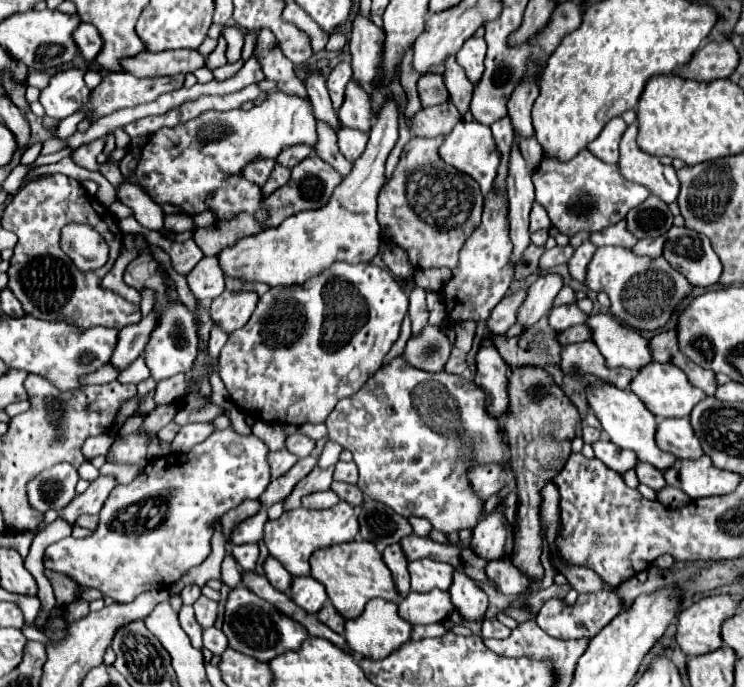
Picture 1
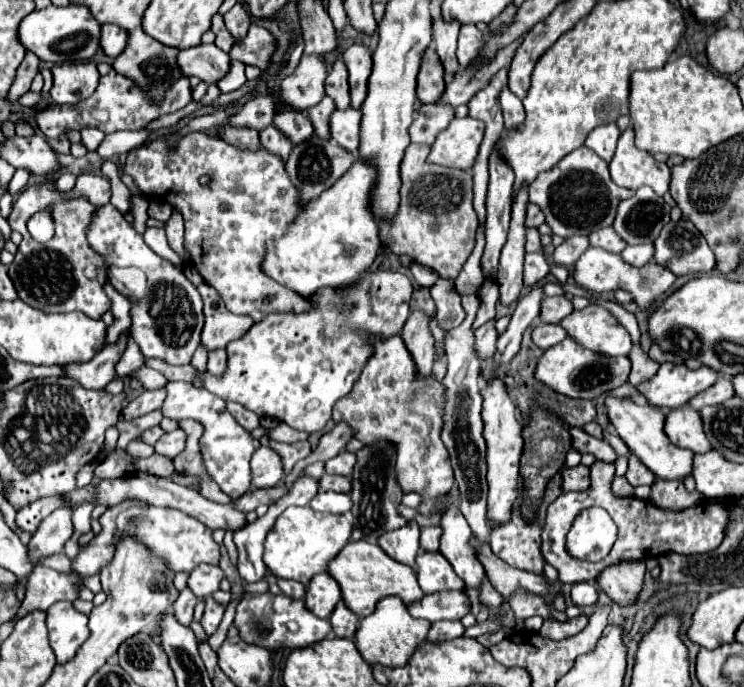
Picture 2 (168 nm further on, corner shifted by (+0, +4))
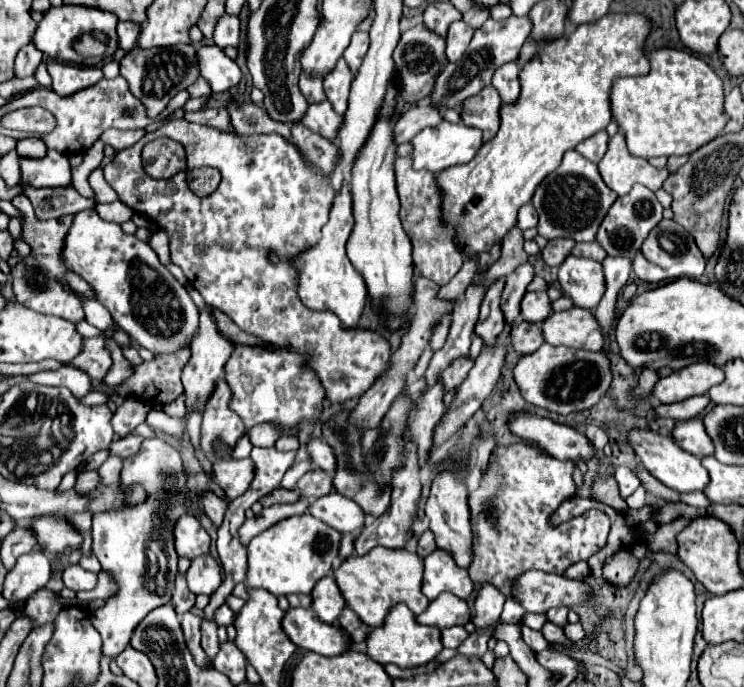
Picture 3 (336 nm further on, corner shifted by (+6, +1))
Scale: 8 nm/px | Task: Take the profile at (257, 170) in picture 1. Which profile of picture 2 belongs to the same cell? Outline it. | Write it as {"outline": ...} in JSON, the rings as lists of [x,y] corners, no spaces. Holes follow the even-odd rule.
{"outline":[[[224,126],[222,128],[222,140],[226,140],[228,144],[240,148],[240,150],[260,150],[260,136],[256,130],[244,130],[244,128],[232,128],[232,126]]]}

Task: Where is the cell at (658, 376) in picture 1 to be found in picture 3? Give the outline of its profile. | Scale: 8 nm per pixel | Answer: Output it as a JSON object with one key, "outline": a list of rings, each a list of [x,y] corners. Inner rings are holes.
{"outline":[[[692,363],[680,371],[662,377],[654,387],[654,397],[660,403],[676,403],[694,395],[704,395],[712,385],[724,381],[724,369],[712,363]]]}

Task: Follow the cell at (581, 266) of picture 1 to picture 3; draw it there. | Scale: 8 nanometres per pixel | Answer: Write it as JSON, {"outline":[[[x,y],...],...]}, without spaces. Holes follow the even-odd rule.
{"outline":[[[568,239],[548,241],[548,245],[540,251],[540,255],[542,255],[542,259],[544,259],[548,265],[560,265],[560,263],[568,257],[568,253],[570,253],[570,249],[574,247],[574,243],[576,243],[576,241],[568,241]]]}

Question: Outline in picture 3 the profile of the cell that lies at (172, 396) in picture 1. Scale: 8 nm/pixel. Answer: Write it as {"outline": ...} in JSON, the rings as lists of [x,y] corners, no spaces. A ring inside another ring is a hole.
{"outline":[[[126,399],[116,411],[114,411],[114,417],[110,421],[114,433],[118,437],[126,437],[136,425],[144,423],[146,419],[146,413],[150,411],[150,405],[140,399]]]}

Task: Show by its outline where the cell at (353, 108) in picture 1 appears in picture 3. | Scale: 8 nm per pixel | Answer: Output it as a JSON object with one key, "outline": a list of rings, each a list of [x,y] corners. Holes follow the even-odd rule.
{"outline":[[[356,31],[356,33],[352,35],[352,41],[350,41],[348,49],[344,51],[344,59],[348,61],[352,73],[356,73],[356,69],[360,67],[360,63],[362,63],[362,59],[364,59],[364,53],[368,51],[368,45],[370,45],[370,41],[368,41],[368,31]]]}

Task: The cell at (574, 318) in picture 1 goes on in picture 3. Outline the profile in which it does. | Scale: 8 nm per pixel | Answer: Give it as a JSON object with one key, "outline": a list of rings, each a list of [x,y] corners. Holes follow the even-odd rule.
{"outline":[[[546,291],[526,293],[524,299],[522,299],[522,303],[520,303],[520,313],[530,323],[542,323],[544,317],[548,317],[552,313],[550,299],[548,299]]]}

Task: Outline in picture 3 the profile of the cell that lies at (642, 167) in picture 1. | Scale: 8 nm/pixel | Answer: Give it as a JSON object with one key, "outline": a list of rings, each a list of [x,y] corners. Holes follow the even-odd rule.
{"outline":[[[622,131],[610,137],[608,151],[600,159],[598,171],[604,183],[618,195],[626,195],[634,183],[640,183],[652,191],[658,191],[664,179],[670,175],[668,169],[656,169],[646,159],[630,155],[626,149]]]}

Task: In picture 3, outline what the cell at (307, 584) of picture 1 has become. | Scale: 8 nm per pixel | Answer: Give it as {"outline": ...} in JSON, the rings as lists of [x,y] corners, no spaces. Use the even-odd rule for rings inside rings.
{"outline":[[[332,575],[322,577],[316,583],[316,589],[312,589],[312,609],[318,613],[318,617],[326,623],[334,623],[340,613],[344,611],[346,601],[334,581]]]}

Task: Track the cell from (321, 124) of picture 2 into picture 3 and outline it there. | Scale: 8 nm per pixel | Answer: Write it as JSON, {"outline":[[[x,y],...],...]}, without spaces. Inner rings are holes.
{"outline":[[[308,73],[300,75],[300,91],[306,97],[308,103],[320,103],[324,101],[324,89],[320,77],[308,77]]]}

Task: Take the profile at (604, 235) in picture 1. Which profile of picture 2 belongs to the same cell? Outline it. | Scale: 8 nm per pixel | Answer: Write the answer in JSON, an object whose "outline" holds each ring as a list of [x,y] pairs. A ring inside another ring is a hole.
{"outline":[[[606,226],[606,230],[596,230],[594,234],[590,234],[590,246],[598,246],[608,252],[620,254],[626,248],[626,242],[622,242],[622,238],[614,234],[612,226]]]}

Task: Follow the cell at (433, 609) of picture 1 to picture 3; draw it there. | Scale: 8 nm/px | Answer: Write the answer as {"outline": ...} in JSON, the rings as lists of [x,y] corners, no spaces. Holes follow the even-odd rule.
{"outline":[[[440,593],[430,607],[416,617],[420,625],[430,625],[438,629],[454,627],[454,625],[466,625],[470,621],[470,609],[468,603],[452,593]]]}

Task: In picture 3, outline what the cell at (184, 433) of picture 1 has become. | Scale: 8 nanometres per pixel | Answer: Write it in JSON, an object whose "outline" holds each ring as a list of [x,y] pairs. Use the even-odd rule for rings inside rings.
{"outline":[[[144,439],[140,445],[140,451],[126,461],[126,467],[120,471],[120,485],[122,487],[132,487],[132,485],[142,485],[146,493],[150,495],[144,503],[136,507],[120,507],[112,509],[108,513],[96,513],[92,519],[92,553],[100,561],[102,569],[110,571],[116,577],[118,583],[118,595],[108,599],[106,605],[98,611],[94,611],[94,627],[102,635],[102,655],[116,657],[128,647],[128,641],[134,633],[134,627],[158,605],[166,605],[172,601],[172,591],[174,591],[174,577],[178,571],[178,553],[174,549],[174,537],[172,529],[176,527],[178,517],[188,513],[188,487],[186,487],[186,467],[182,467],[182,457],[176,447],[162,439]]]}

